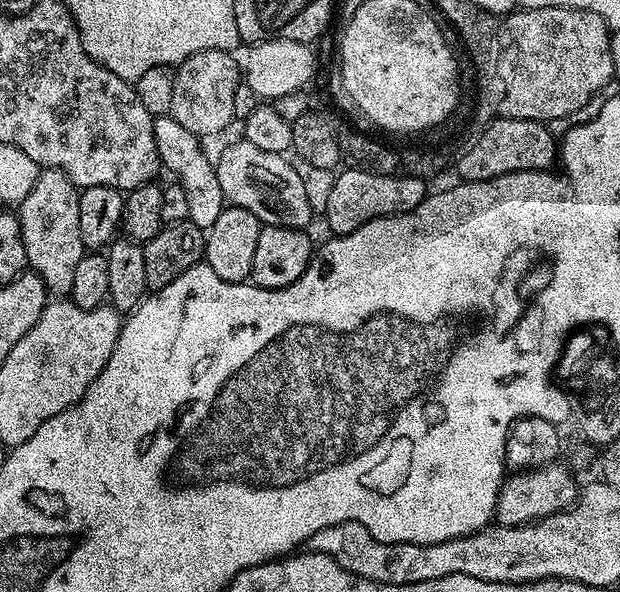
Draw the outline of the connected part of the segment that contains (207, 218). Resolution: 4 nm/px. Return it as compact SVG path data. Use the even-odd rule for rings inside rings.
M169 114L155 117L153 138L157 142L157 154L162 167L166 171L168 168L169 171L175 172L174 179L185 190L185 202L189 202L187 219L200 226L217 222L217 214L221 214L221 210L225 206L225 199L215 173L216 165L211 156L209 158L203 153L204 141L190 133Z

